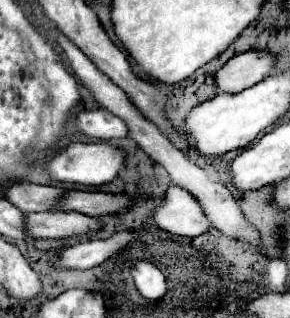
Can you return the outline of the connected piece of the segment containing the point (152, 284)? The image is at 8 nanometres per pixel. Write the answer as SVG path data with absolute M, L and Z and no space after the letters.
M136 261L130 271L132 271L134 283L136 283L136 287L138 287L142 297L156 301L156 299L160 299L166 293L164 275L160 273L160 269L154 263L150 263L150 261Z

